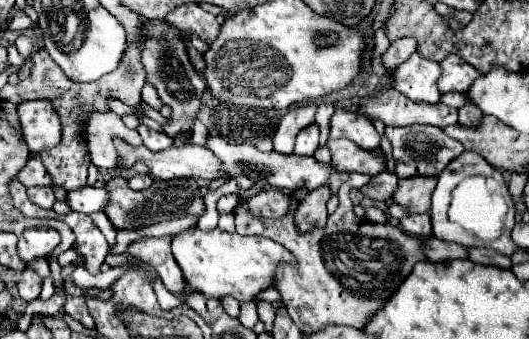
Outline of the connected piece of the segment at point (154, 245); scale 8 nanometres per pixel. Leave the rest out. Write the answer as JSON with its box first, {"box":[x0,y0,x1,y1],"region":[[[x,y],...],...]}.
{"box":[127,235,191,295],"region":[[[171,235],[143,239],[139,243],[133,243],[127,251],[137,261],[151,265],[157,271],[157,275],[163,279],[165,287],[173,295],[179,295],[179,291],[187,291],[191,287],[185,283],[183,271],[179,271],[179,265],[175,263],[175,257],[171,253],[171,239],[173,239]]]}

